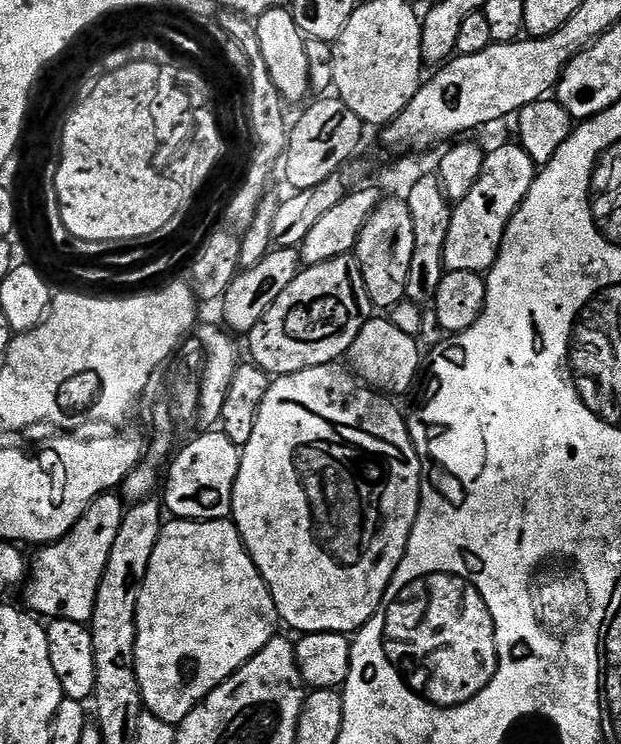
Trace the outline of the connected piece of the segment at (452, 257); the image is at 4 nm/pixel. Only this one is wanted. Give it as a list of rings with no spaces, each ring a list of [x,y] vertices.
[[[516,142],[504,144],[485,155],[482,174],[478,182],[474,182],[474,190],[470,190],[466,198],[455,201],[452,209],[450,231],[446,234],[444,247],[444,266],[447,271],[470,270],[484,274],[494,266],[506,226],[526,194],[530,194],[530,186],[537,171],[538,166],[530,154],[526,154],[526,150]]]

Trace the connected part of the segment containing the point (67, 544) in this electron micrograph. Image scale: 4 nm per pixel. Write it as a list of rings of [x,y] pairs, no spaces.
[[[115,491],[105,492],[82,514],[82,518],[55,544],[45,544],[36,557],[30,560],[30,575],[23,585],[24,600],[37,617],[52,620],[69,620],[88,624],[94,614],[94,602],[98,598],[98,586],[102,574],[106,574],[106,562],[110,562],[110,550],[114,550],[114,538],[118,538],[118,526],[126,505]]]

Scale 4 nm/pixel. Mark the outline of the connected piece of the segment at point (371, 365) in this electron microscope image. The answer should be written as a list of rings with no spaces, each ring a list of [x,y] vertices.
[[[370,318],[366,326],[360,328],[348,351],[349,365],[353,373],[363,382],[388,396],[404,394],[412,386],[420,368],[419,343],[413,336],[405,334],[391,319]]]

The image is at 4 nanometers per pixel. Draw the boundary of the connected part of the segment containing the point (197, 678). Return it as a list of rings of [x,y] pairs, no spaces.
[[[169,519],[164,525],[158,538],[158,546],[154,546],[154,554],[150,554],[150,567],[146,570],[146,582],[142,582],[142,590],[138,594],[138,610],[136,611],[136,673],[138,686],[144,699],[144,707],[151,715],[158,717],[162,722],[173,726],[179,724],[201,704],[208,695],[222,682],[226,682],[250,658],[254,658],[277,635],[276,624],[281,623],[281,618],[276,613],[274,598],[242,538],[238,534],[235,524],[231,519],[226,520],[178,520]]]

